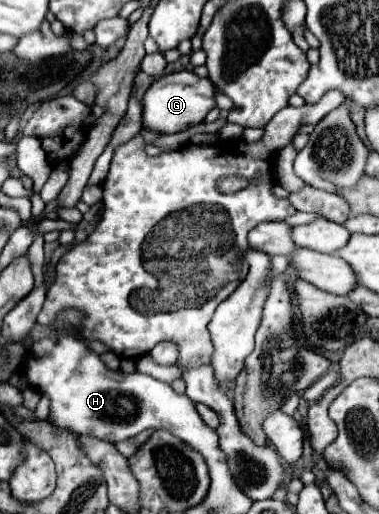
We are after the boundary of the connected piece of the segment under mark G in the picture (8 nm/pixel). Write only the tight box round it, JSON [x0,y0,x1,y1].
[142,70,216,134]

